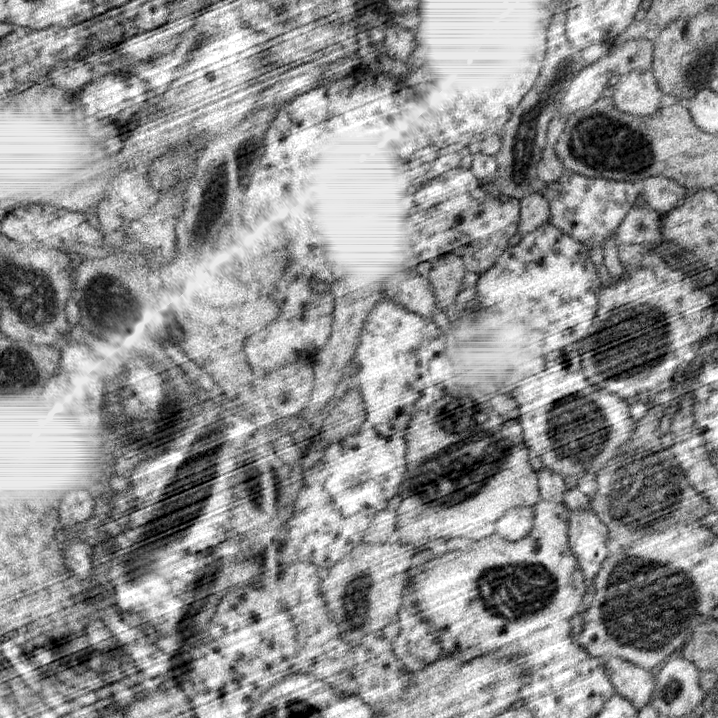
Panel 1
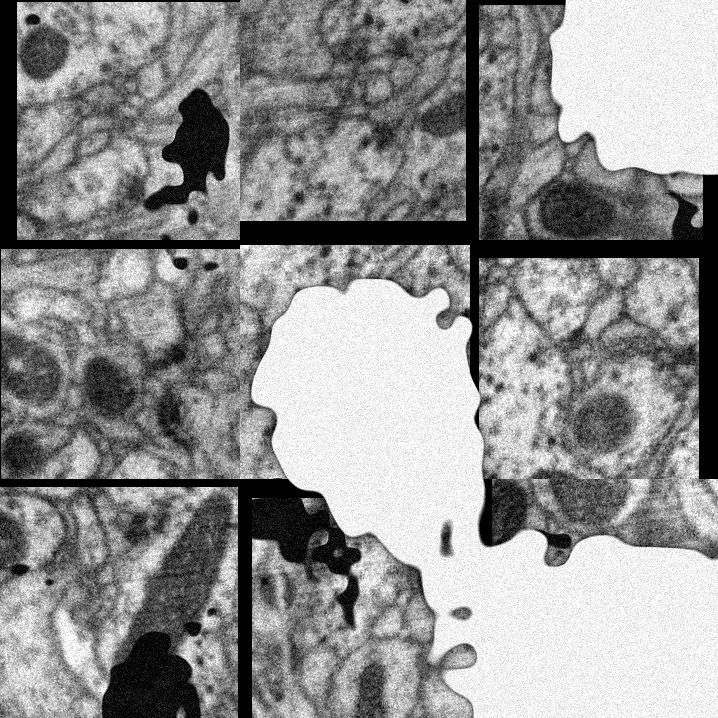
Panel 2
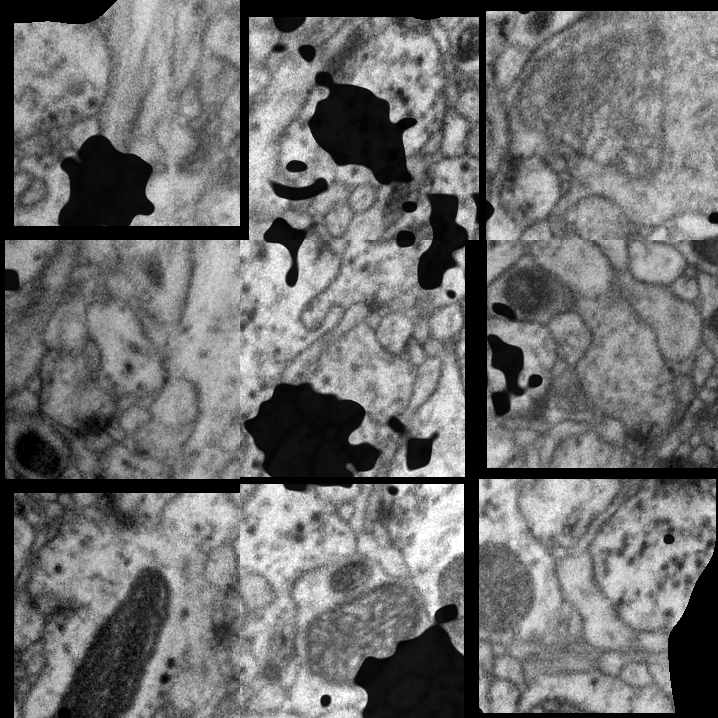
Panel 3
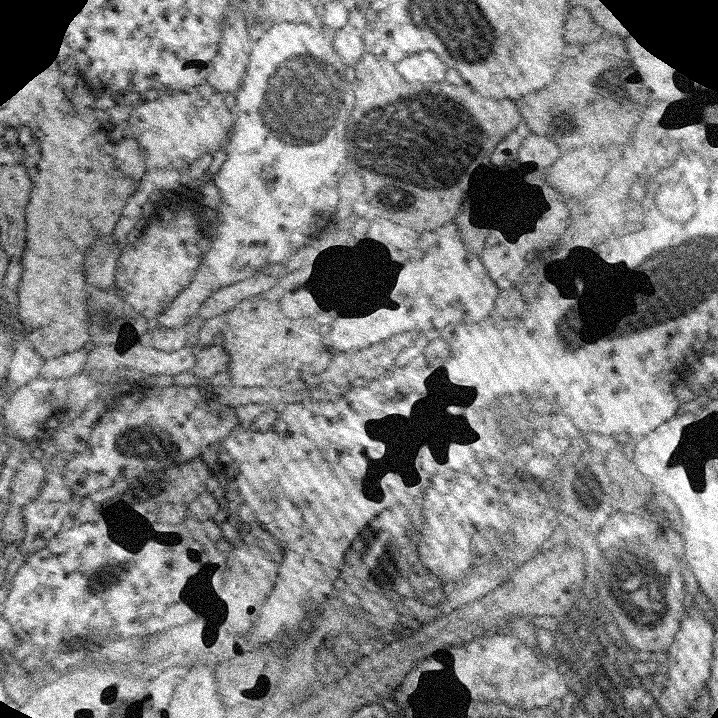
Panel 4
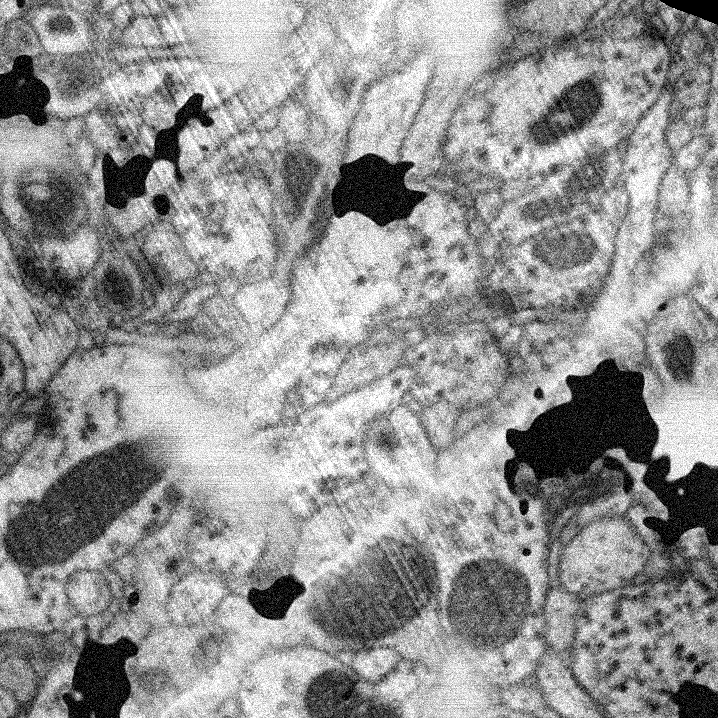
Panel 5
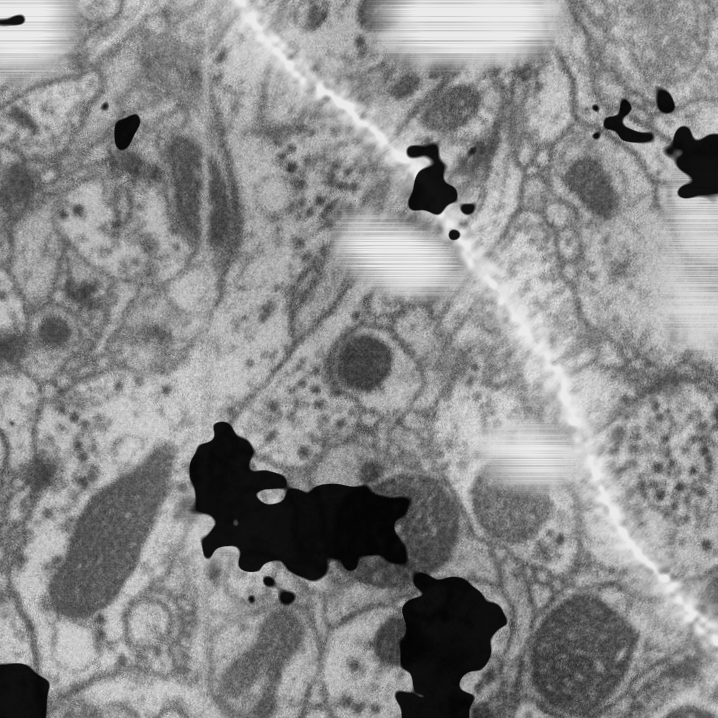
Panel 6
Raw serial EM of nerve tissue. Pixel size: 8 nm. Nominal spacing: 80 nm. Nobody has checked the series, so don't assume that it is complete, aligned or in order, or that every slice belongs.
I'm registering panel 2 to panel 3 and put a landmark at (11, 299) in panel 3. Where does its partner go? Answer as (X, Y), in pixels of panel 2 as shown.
(87, 233)

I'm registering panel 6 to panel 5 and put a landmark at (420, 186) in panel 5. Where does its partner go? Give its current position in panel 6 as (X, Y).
(301, 118)

